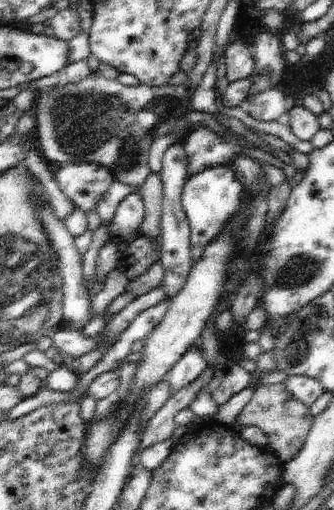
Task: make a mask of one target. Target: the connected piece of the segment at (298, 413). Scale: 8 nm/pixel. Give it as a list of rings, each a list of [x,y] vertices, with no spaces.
[[[281,382],[273,385],[256,384],[255,393],[243,409],[238,425],[241,428],[259,427],[269,441],[267,449],[273,451],[273,455],[285,464],[295,459],[295,456],[303,448],[313,421],[314,417],[309,415],[309,406],[303,405],[295,397],[291,397],[291,393],[283,387],[283,382]]]

